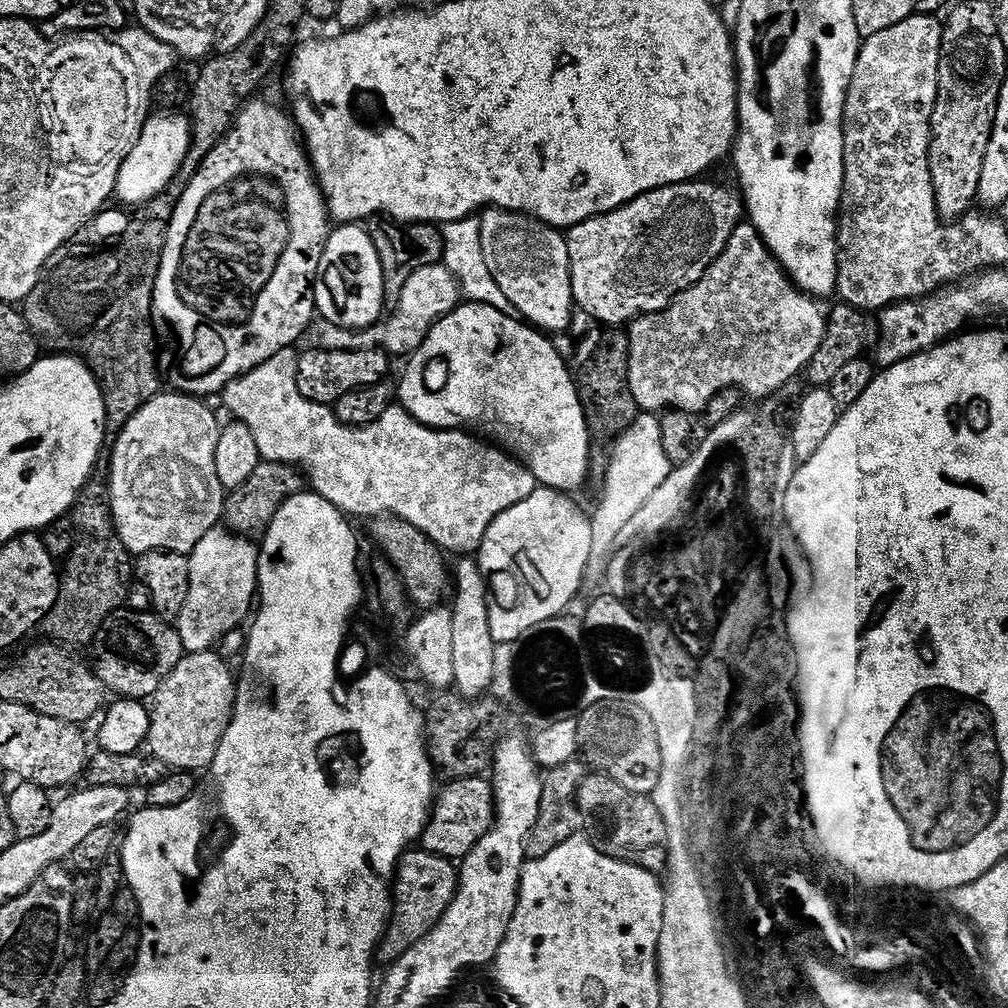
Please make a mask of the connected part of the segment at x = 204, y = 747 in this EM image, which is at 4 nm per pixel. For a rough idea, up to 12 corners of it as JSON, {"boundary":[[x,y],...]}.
{"boundary":[[216,650],[186,654],[150,697],[151,759],[207,770],[236,709]]}

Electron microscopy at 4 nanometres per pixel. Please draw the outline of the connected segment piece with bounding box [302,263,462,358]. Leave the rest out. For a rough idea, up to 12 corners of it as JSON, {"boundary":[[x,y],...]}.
{"boundary":[[443,263],[410,274],[390,312],[363,330],[317,318],[314,352],[378,348],[411,357],[461,303]]}

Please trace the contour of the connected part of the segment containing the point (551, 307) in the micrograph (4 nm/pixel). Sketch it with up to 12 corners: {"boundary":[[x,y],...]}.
{"boundary":[[523,212],[479,219],[487,269],[519,315],[567,333],[565,233]]}

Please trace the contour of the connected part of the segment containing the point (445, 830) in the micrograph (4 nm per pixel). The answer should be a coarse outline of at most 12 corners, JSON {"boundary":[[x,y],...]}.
{"boundary":[[484,778],[445,783],[423,851],[463,858],[496,823]]}

